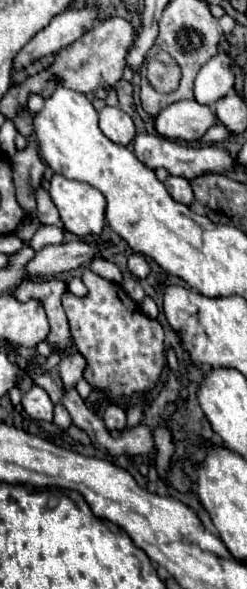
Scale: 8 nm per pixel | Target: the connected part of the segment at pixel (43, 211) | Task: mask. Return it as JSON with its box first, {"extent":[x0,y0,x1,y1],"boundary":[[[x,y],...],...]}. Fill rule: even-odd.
{"extent":[35,187,63,227],"boundary":[[[39,187],[35,191],[35,199],[37,199],[37,219],[43,223],[43,225],[57,225],[57,227],[63,227],[61,219],[59,219],[59,213],[57,213],[57,207],[53,205],[47,189]]]}

